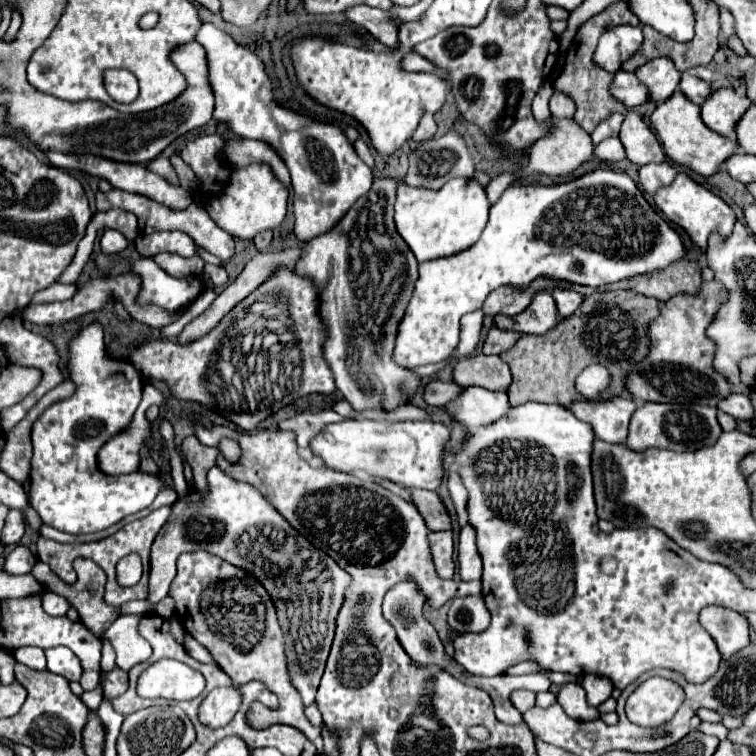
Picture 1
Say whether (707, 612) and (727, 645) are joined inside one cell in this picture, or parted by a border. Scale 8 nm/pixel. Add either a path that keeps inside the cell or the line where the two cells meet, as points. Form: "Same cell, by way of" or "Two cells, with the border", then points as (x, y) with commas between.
Same cell, by way of (717, 630)

